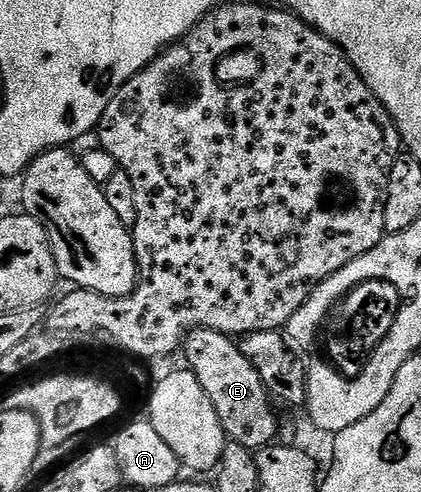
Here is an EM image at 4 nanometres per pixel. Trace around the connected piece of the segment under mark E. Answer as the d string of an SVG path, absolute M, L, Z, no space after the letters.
M199 326L184 338L183 354L188 361L185 362L187 369L192 371L198 384L202 384L206 396L210 396L210 404L214 404L214 412L218 412L218 420L231 441L253 452L277 441L273 399L262 384L262 376L258 376L254 364L246 360L235 337Z

